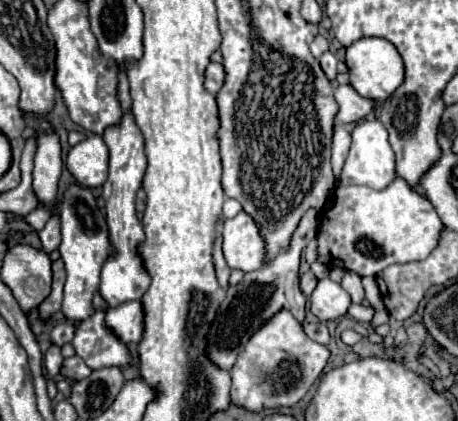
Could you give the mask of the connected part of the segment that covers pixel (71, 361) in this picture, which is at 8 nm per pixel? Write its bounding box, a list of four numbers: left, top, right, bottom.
[61,354,91,382]

